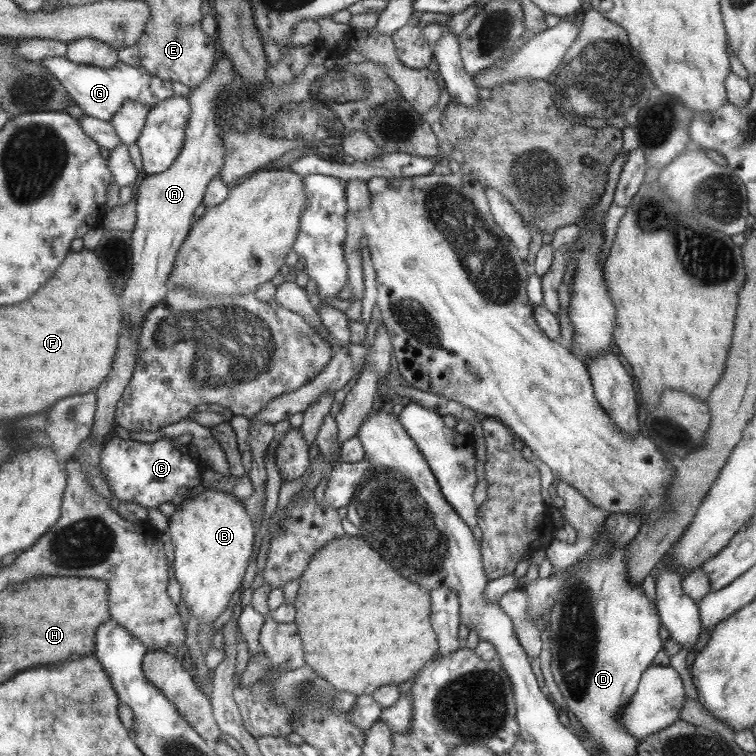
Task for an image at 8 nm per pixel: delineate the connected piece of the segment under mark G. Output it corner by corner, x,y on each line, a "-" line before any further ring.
64,56
45,57
39,63
47,71
47,74
54,76
55,80
62,84
71,100
85,115
107,122
125,101
132,100
150,109
154,104
174,96
173,91
171,91
171,81
150,75
141,66
123,64
118,59
108,69
85,64
73,64

